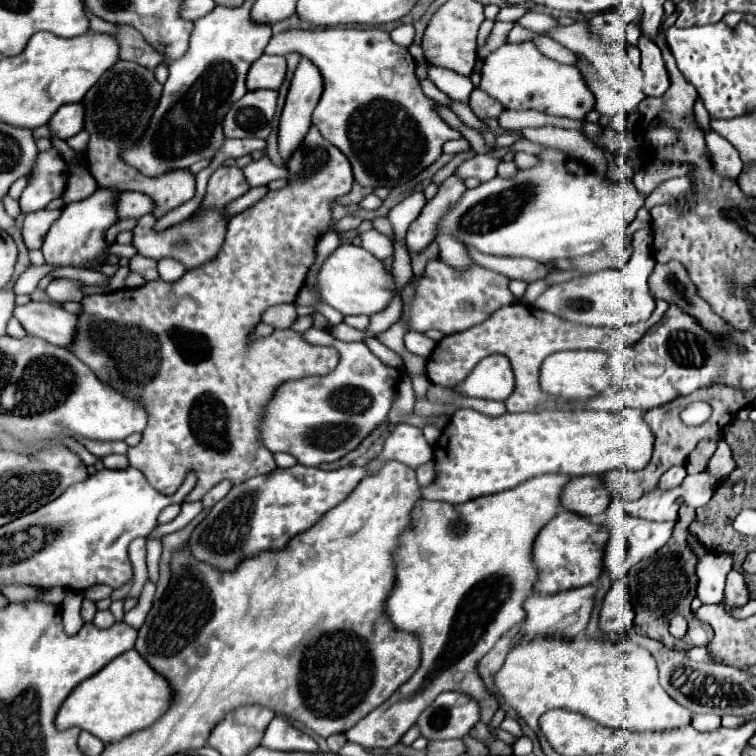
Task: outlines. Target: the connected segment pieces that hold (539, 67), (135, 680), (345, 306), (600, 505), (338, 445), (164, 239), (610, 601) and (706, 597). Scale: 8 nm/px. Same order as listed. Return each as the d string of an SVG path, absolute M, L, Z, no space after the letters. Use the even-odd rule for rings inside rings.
M531 42L503 44L485 58L479 88L499 100L507 110L539 110L549 116L585 118L593 110L593 94L575 66L559 64L543 56Z
M129 650L129 652L121 654L117 660L111 660L103 670L99 670L97 674L93 674L91 678L81 682L67 696L67 702L63 702L63 706L59 708L55 724L61 730L65 730L69 726L79 726L81 730L97 736L103 744L113 744L113 742L119 742L121 738L133 734L135 730L145 730L153 722L157 722L157 718L161 718L161 714L165 714L165 710L169 710L171 698L173 698L173 688L169 686L169 682L165 682L165 678L161 678L161 674L155 674L155 670L145 662L145 658L141 658L141 654L137 650Z
M341 244L321 266L319 274L319 292L321 298L339 310L343 316L347 314L377 314L385 310L395 296L395 276L385 268L381 260L369 254L365 248L355 244ZM343 276L349 276L349 288L343 282Z
M599 476L571 478L561 492L561 506L583 518L593 518L605 512L609 504L609 490Z
M309 328L303 332L303 338L309 344L337 348L339 364L325 376L305 376L283 382L265 406L259 434L267 450L287 452L305 466L319 466L339 460L357 448L359 442L387 418L401 372L385 366L365 342L341 342L333 338L331 332L319 328Z
M203 208L199 214L173 224L161 232L155 232L155 222L157 218L153 218L153 214L147 214L143 218L139 218L137 226L133 228L133 246L137 248L137 252L141 256L153 258L153 260L163 260L163 258L174 258L179 260L187 270L191 268L199 268L203 264L207 264L209 260L213 260L223 244L225 232L227 232L227 222L229 218L225 216L225 208Z
M617 580L611 590L605 594L601 610L599 610L599 630L609 636L619 636L627 628L631 628L635 618L633 604L627 594L627 580Z
M687 542L689 550L699 558L697 562L697 598L703 604L715 604L723 600L723 588L725 588L725 574L731 570L731 556L729 554L717 554L717 552L707 552L703 548L695 548Z

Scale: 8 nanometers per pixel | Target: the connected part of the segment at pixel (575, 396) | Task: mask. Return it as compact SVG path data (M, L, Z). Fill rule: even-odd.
M571 350L571 352L555 352L545 358L541 364L541 388L547 394L555 394L561 400L581 402L603 392L611 382L609 374L609 356L597 350Z

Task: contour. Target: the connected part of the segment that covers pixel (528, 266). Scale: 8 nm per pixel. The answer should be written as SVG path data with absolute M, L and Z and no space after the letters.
M469 248L471 258L489 270L495 270L499 274L505 274L507 278L519 278L525 282L533 282L537 278L547 276L547 266L527 260L527 258L495 258L495 256L483 256L481 252Z

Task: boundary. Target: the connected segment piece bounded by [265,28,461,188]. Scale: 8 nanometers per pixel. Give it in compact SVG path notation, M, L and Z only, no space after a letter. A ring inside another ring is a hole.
M293 28L275 34L265 48L265 54L289 52L301 54L319 68L325 88L312 114L313 126L323 138L329 130L341 132L345 126L345 156L361 186L393 188L405 184L441 156L441 146L447 140L461 138L437 116L433 102L427 96L423 98L413 56L395 44L389 32L379 28ZM357 110L359 122L351 122Z

